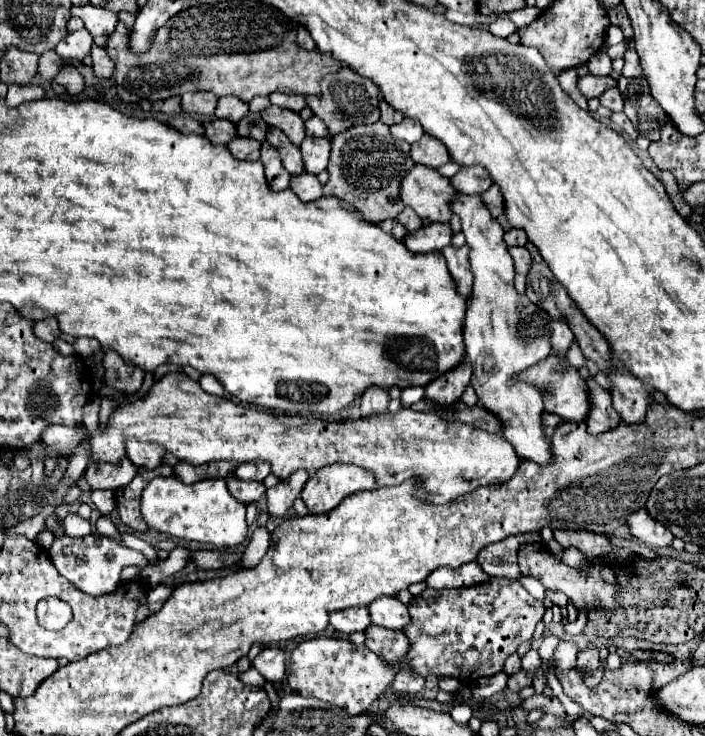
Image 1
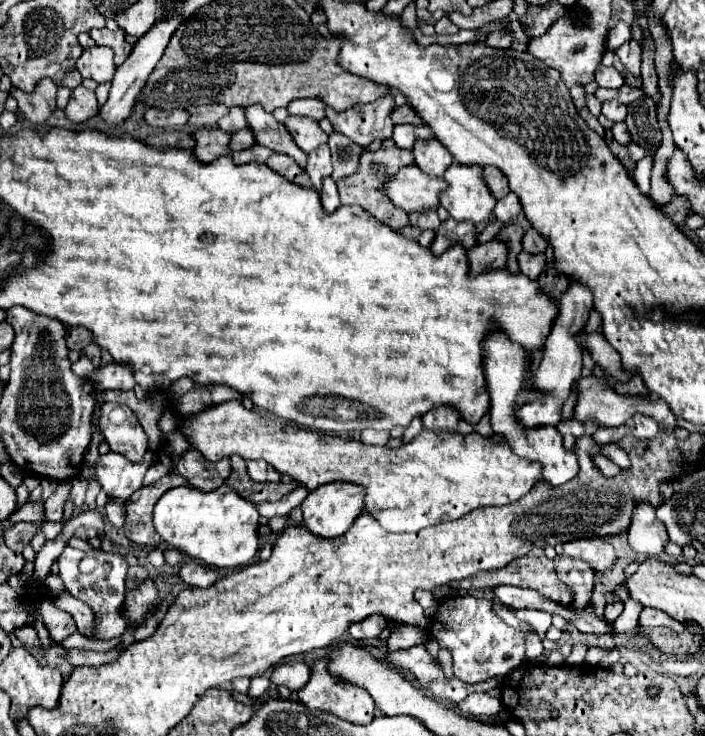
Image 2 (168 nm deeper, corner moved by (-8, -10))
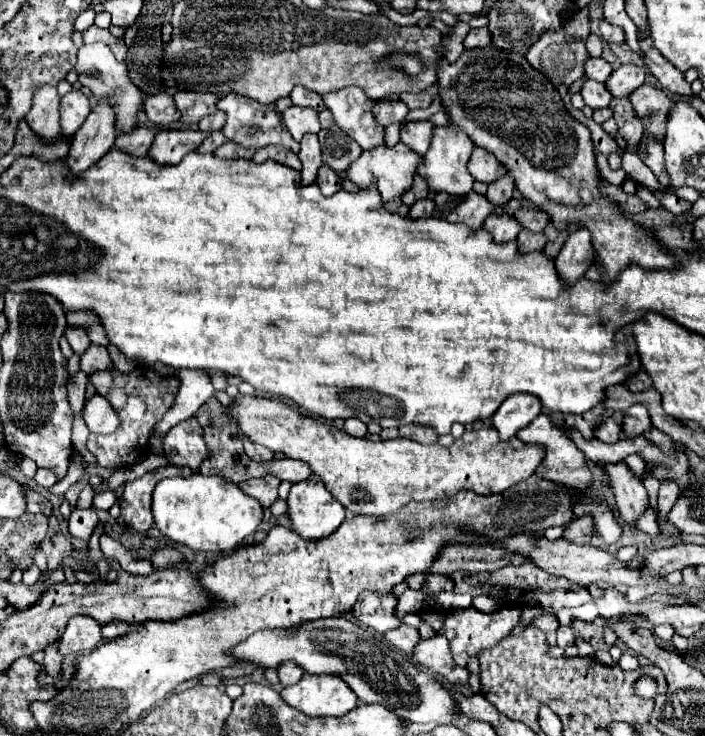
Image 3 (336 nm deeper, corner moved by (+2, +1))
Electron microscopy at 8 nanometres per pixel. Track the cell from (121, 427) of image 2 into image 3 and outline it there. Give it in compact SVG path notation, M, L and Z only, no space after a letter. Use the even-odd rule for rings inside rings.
M98 394L86 400L84 422L88 424L90 432L96 432L96 434L112 434L114 430L120 428L118 412L112 408L112 404L104 396L98 396Z

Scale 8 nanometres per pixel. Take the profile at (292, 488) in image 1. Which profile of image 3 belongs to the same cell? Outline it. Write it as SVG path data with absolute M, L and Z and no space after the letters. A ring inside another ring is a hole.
M262 476L262 478L240 484L240 488L248 496L256 498L264 508L268 508L278 498L278 486L280 486L280 480L276 476Z

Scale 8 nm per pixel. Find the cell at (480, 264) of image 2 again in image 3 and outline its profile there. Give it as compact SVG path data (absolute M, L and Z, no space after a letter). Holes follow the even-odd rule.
M490 214L484 220L484 228L494 236L496 244L504 244L504 242L516 240L518 232L522 230L520 224L516 224L516 220L512 216L508 216L508 214L502 214L502 216Z

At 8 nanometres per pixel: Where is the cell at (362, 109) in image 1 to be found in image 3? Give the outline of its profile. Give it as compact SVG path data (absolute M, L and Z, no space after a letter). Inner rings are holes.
M344 88L322 96L324 104L334 116L334 122L352 136L364 150L382 144L384 128L380 128L372 116L374 100L366 96L362 88Z

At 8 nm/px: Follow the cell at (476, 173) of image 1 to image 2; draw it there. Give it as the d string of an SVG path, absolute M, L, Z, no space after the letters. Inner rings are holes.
M484 167L484 179L486 179L486 185L488 185L488 189L492 191L492 195L496 199L502 199L506 193L510 193L508 179L502 175L500 169L496 169L496 167Z

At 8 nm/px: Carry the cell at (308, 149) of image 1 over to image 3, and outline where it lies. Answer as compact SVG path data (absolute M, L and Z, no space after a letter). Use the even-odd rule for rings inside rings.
M306 134L302 138L298 156L302 160L302 182L312 184L316 180L318 168L324 164L322 162L322 152L320 152L320 142L318 142L316 134Z

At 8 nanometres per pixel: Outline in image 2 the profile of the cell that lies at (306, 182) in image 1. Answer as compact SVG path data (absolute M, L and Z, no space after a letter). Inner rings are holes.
M326 177L324 179L324 187L320 191L320 197L322 197L322 205L324 205L324 211L326 213L332 213L338 209L340 205L340 197L338 197L338 191L336 191L336 183L332 177Z

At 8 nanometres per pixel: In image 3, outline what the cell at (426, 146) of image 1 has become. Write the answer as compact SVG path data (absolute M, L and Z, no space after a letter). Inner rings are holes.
M418 120L418 122L406 124L400 132L400 138L410 150L424 156L432 142L432 130L434 130L434 126L428 120Z

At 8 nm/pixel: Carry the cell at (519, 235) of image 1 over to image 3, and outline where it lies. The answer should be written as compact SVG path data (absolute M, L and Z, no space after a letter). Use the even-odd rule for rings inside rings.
M520 208L514 218L518 220L518 224L530 232L542 232L544 226L548 224L548 214L540 212L538 208Z

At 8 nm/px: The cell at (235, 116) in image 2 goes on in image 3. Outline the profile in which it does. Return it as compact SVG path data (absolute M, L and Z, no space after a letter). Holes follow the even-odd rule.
M218 110L218 112L214 112L214 114L206 116L206 118L202 118L200 124L198 124L198 128L200 128L200 130L208 130L208 132L220 130L220 128L224 126L224 120L226 120L226 114L224 114L222 110Z

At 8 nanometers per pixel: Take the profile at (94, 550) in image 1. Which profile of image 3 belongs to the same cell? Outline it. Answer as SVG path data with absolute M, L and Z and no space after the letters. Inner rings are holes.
M72 616L66 624L66 630L62 634L60 642L60 654L80 654L80 652L92 652L102 642L102 626L92 616Z

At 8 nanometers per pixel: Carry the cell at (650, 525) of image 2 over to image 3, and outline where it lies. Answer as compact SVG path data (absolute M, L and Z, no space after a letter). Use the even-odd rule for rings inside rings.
M624 462L606 464L604 470L610 474L612 490L616 496L616 508L620 518L628 526L636 526L636 520L648 510L648 492L644 484L630 472Z

